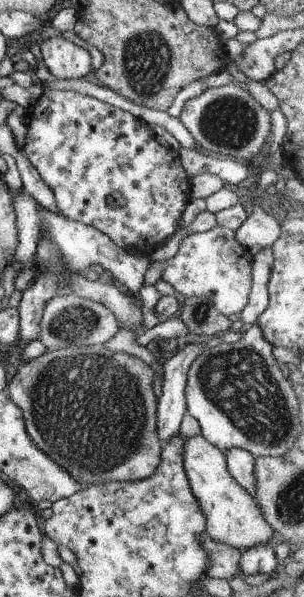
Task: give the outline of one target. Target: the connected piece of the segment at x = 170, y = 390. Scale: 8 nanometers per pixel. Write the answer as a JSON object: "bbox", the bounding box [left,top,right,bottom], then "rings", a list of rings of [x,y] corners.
{"bbox":[156,344,204,444],"rings":[[[186,344],[161,366],[163,380],[156,409],[156,432],[160,444],[171,436],[178,435],[180,420],[186,412],[184,389],[187,372],[192,361],[204,350],[203,344]]]}

